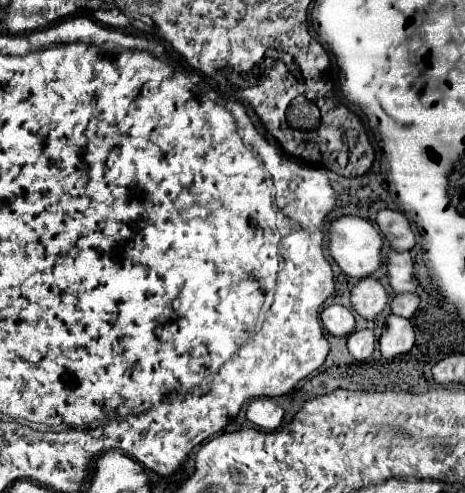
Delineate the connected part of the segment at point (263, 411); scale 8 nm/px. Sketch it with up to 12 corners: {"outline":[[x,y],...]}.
{"outline":[[253,399],[247,419],[265,431],[283,423],[283,409],[271,399]]}

